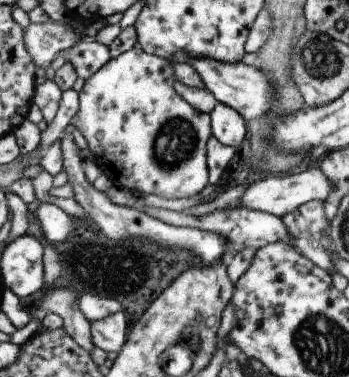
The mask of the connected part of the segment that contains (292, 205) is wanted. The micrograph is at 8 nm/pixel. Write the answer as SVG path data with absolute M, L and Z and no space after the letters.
M310 165L305 171L297 174L287 176L273 175L247 183L242 193L243 198L241 198L240 207L271 213L281 218L285 213L293 212L293 210L299 208L303 203L325 201L331 192L332 184L321 172L318 165Z

